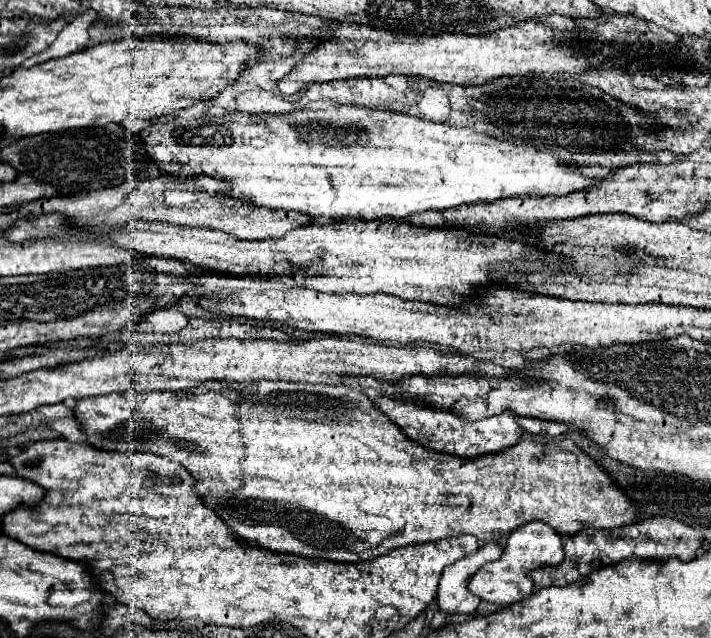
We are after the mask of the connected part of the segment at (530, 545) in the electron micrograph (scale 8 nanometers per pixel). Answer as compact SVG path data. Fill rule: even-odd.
M532 521L526 525L520 525L510 533L502 557L478 569L468 587L474 595L482 597L484 601L496 603L500 607L508 607L512 603L526 599L532 593L532 579L528 579L528 573L532 569L538 569L544 565L558 565L562 559L564 559L562 537L550 525L542 521Z

